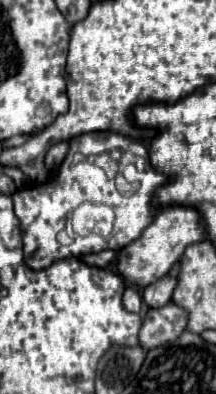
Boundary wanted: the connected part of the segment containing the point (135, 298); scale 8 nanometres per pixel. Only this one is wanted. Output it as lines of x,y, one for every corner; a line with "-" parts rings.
127,288
125,294
123,294
123,306
129,310
129,312
139,312
141,310
141,294
133,288

